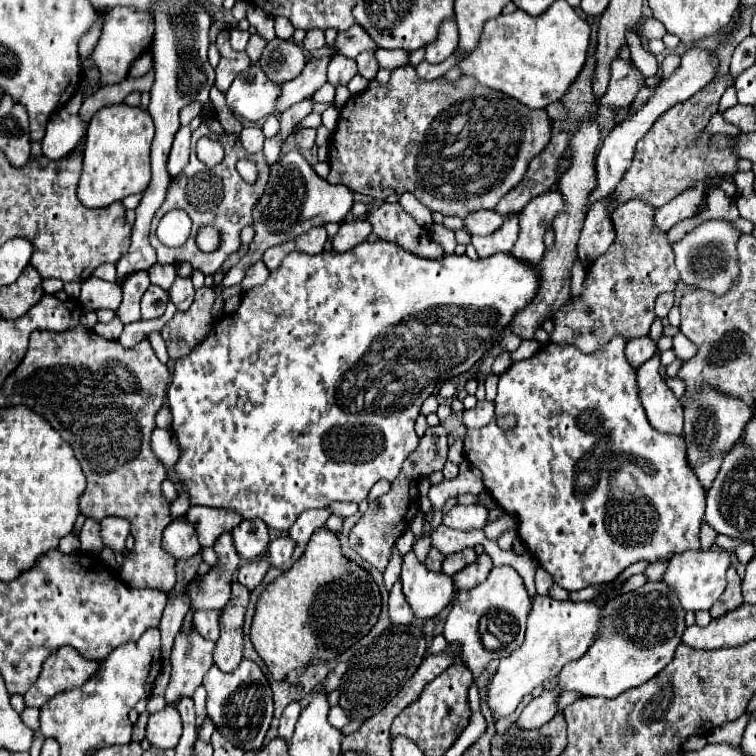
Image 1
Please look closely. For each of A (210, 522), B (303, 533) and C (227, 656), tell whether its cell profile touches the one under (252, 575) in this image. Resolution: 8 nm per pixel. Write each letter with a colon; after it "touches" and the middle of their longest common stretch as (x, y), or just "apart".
A: apart
B: apart
C: touches (244, 586)

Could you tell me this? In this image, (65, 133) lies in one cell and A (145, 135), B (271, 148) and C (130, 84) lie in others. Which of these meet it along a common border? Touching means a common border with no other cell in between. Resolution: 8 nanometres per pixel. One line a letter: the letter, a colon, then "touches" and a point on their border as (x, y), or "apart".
A: touches (85, 129)
B: apart
C: touches (83, 116)

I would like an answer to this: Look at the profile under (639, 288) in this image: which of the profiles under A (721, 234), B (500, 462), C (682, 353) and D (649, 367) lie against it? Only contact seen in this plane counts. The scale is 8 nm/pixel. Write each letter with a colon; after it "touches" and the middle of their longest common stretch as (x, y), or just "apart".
A: touches (674, 261)
B: touches (593, 351)
C: apart
D: apart

